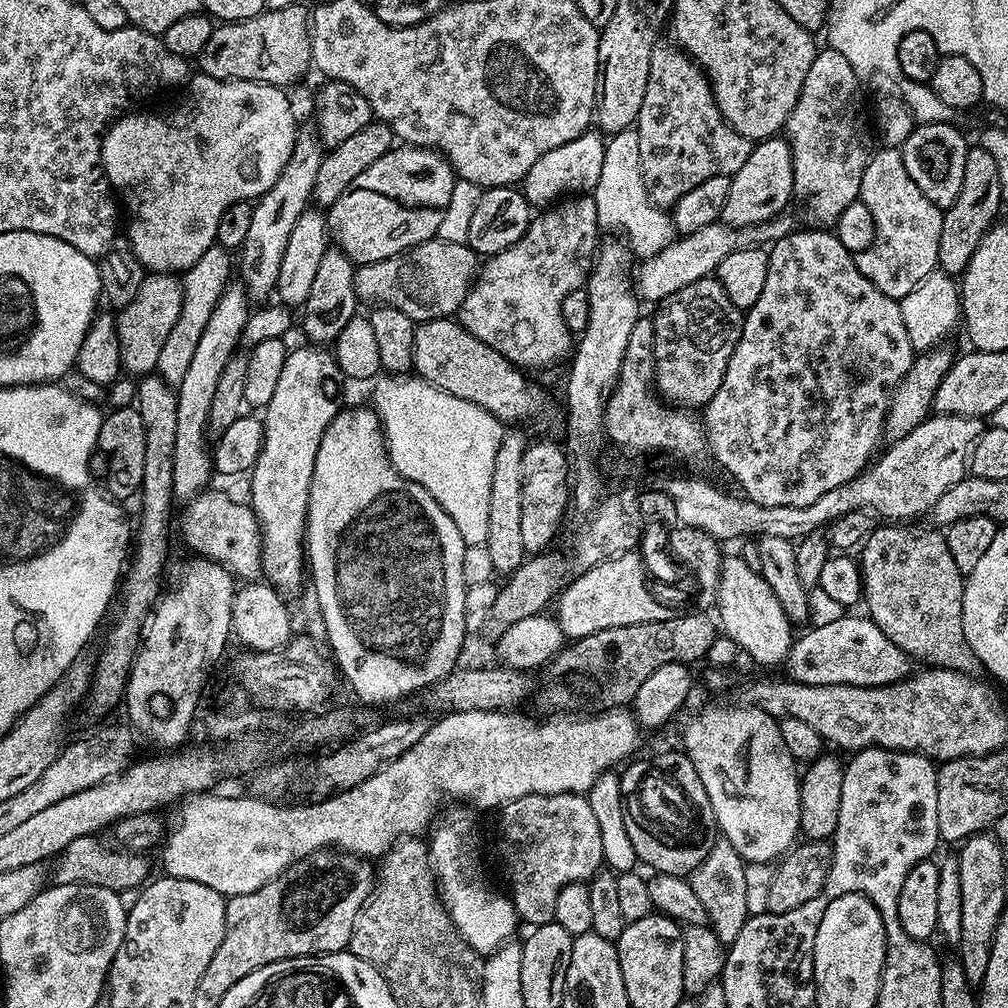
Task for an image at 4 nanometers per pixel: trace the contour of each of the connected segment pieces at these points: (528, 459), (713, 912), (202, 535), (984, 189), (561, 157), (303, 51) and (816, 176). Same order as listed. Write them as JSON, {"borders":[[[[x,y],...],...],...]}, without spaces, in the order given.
{"borders":[[[[552,440],[529,443],[524,450],[524,477],[522,478],[522,546],[525,553],[540,554],[552,544],[552,539],[564,524],[564,515],[570,512],[570,457],[563,447]]],[[[720,838],[710,850],[710,854],[706,854],[702,864],[690,874],[694,894],[698,894],[702,906],[706,909],[708,924],[725,946],[732,944],[734,938],[742,934],[742,926],[746,926],[750,915],[747,870],[749,871],[746,861],[738,854],[738,850],[734,850],[728,840]]],[[[202,491],[183,505],[184,517],[180,520],[180,528],[185,542],[196,551],[193,553],[197,557],[218,562],[223,568],[227,568],[237,581],[259,581],[264,567],[260,523],[256,513],[247,503],[239,504],[224,492],[212,491]]],[[[979,146],[969,147],[966,154],[966,171],[962,173],[962,190],[958,190],[958,198],[954,198],[954,206],[944,212],[942,222],[942,238],[938,238],[938,268],[956,278],[964,273],[970,258],[974,258],[974,250],[978,250],[978,242],[992,225],[997,223],[996,216],[1002,208],[1002,185],[999,182],[998,165],[993,155]]],[[[589,130],[573,142],[558,146],[557,149],[550,150],[542,158],[538,158],[520,183],[520,189],[528,203],[536,208],[544,208],[558,199],[595,191],[598,180],[602,176],[605,143],[599,131]]],[[[294,2],[290,6],[282,6],[282,10],[269,9],[260,12],[254,18],[245,20],[233,20],[220,22],[213,27],[210,34],[210,42],[202,46],[198,57],[199,71],[210,78],[219,80],[249,80],[250,82],[262,82],[277,86],[289,86],[295,80],[300,80],[307,74],[312,63],[312,26],[310,12],[303,8],[300,2]]],[[[824,46],[819,49],[816,53],[816,57],[814,58],[814,62],[810,62],[810,70],[806,74],[806,82],[802,82],[802,94],[798,94],[798,102],[794,102],[794,110],[790,114],[790,118],[788,119],[788,123],[784,125],[782,132],[786,137],[788,145],[790,146],[790,150],[792,151],[792,161],[794,162],[794,186],[792,187],[793,197],[798,201],[800,200],[800,204],[804,207],[804,216],[808,219],[807,223],[812,226],[832,226],[835,225],[836,219],[842,214],[842,210],[846,210],[846,206],[850,206],[850,202],[854,202],[855,200],[859,200],[860,198],[860,187],[862,186],[862,174],[866,174],[866,166],[870,162],[870,158],[872,157],[874,151],[874,145],[872,145],[872,134],[874,138],[874,132],[871,128],[868,129],[868,118],[870,122],[870,116],[864,113],[864,92],[860,89],[860,84],[862,84],[862,78],[858,75],[858,73],[854,70],[854,66],[850,66],[850,62],[846,62],[845,56],[843,54],[838,54],[838,50],[834,50],[831,46]]]]}

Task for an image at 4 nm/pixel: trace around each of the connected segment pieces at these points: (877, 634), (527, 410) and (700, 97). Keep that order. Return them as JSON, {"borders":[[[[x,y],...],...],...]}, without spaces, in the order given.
{"borders":[[[[845,614],[835,622],[814,626],[793,641],[784,663],[787,677],[804,685],[856,685],[876,688],[911,675],[912,660],[895,646],[871,617]]],[[[452,318],[426,320],[417,325],[412,362],[415,373],[425,383],[486,410],[502,424],[538,418],[548,406],[547,394],[525,377],[523,369],[474,338]]],[[[657,43],[654,54],[650,58],[650,78],[646,82],[646,94],[642,97],[642,110],[638,110],[638,118],[634,127],[638,134],[638,154],[642,157],[642,178],[646,186],[646,194],[656,203],[657,208],[671,210],[678,202],[678,198],[682,198],[682,194],[688,193],[689,190],[694,190],[694,186],[699,186],[701,182],[706,182],[706,178],[733,176],[741,168],[742,162],[746,162],[746,158],[750,158],[753,141],[747,140],[742,134],[735,132],[724,121],[724,115],[720,113],[720,107],[716,105],[716,95],[712,93],[712,86],[708,83],[708,78],[703,71],[675,43],[664,43]]]]}

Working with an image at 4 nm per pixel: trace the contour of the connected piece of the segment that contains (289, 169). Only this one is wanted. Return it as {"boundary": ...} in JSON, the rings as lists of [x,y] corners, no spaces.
{"boundary":[[[297,131],[290,162],[286,162],[282,174],[278,174],[278,182],[274,182],[274,186],[270,186],[270,190],[252,204],[250,231],[246,233],[246,242],[238,249],[238,280],[244,285],[244,293],[248,295],[249,301],[264,302],[275,293],[278,270],[282,267],[282,254],[286,254],[286,242],[298,218],[302,218],[304,211],[313,203],[314,181],[318,169],[322,167],[325,151],[324,143],[315,131]]]}

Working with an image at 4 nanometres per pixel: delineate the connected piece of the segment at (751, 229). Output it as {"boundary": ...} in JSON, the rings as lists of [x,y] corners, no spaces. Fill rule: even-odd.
{"boundary":[[[788,214],[775,216],[765,224],[742,226],[741,228],[732,228],[723,222],[702,226],[702,230],[694,230],[694,234],[689,236],[681,235],[673,239],[672,243],[667,244],[658,254],[639,261],[634,272],[636,294],[644,302],[662,301],[670,294],[682,290],[682,286],[690,286],[690,282],[698,282],[711,277],[716,267],[722,262],[722,258],[734,254],[734,250],[768,246],[782,239],[783,236],[789,236],[792,231],[794,231],[794,224]]]}

